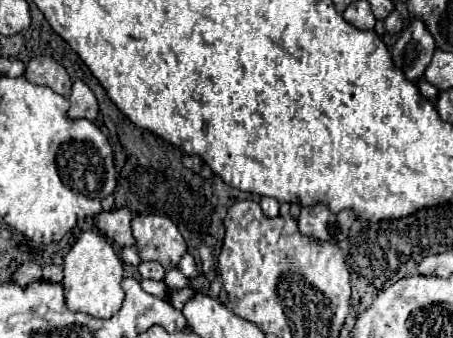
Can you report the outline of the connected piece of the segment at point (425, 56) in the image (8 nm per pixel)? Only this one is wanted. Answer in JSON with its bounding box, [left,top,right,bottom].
[391,19,435,81]

